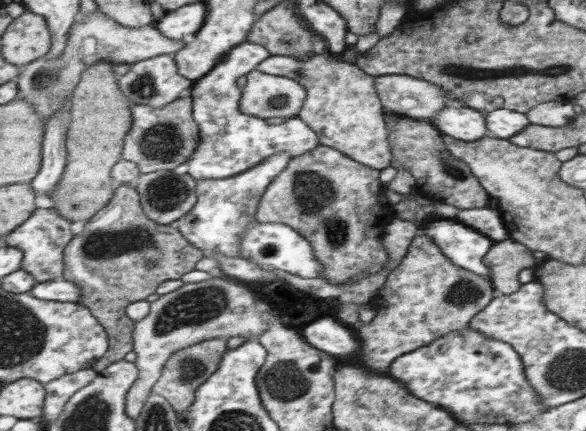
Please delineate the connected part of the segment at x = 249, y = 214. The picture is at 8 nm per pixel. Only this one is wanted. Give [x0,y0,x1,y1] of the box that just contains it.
[178,151,291,256]

